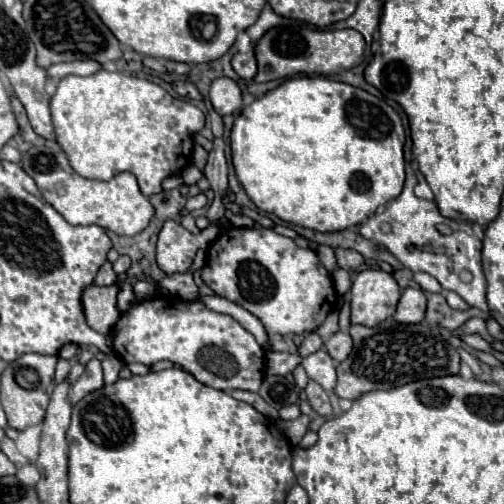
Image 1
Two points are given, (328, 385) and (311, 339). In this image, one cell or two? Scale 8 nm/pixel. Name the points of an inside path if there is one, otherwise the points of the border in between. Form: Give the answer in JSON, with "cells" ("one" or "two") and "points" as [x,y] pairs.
{"cells":"two","points":[[302,359],[306,358],[307,356],[310,356],[311,354],[314,354],[315,352],[317,352],[317,350],[320,350],[322,347],[324,347]]}

